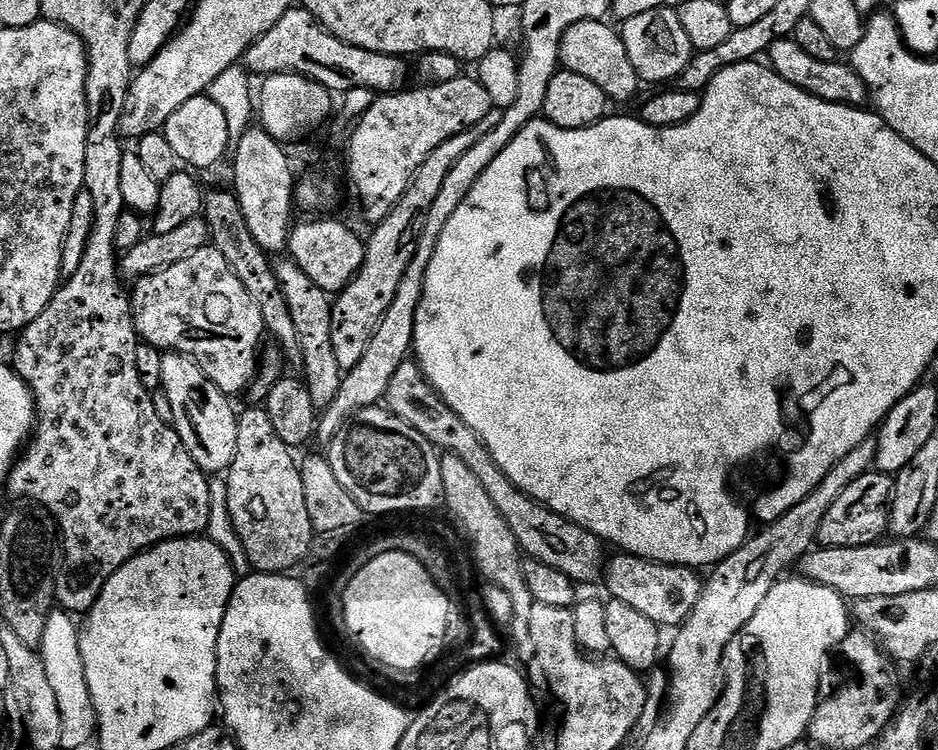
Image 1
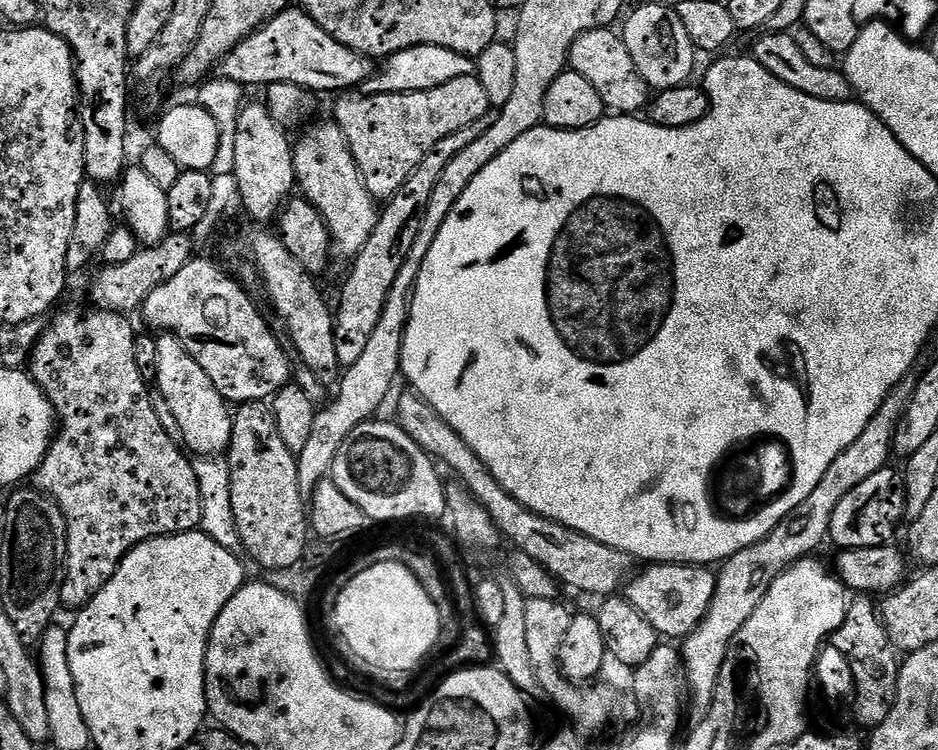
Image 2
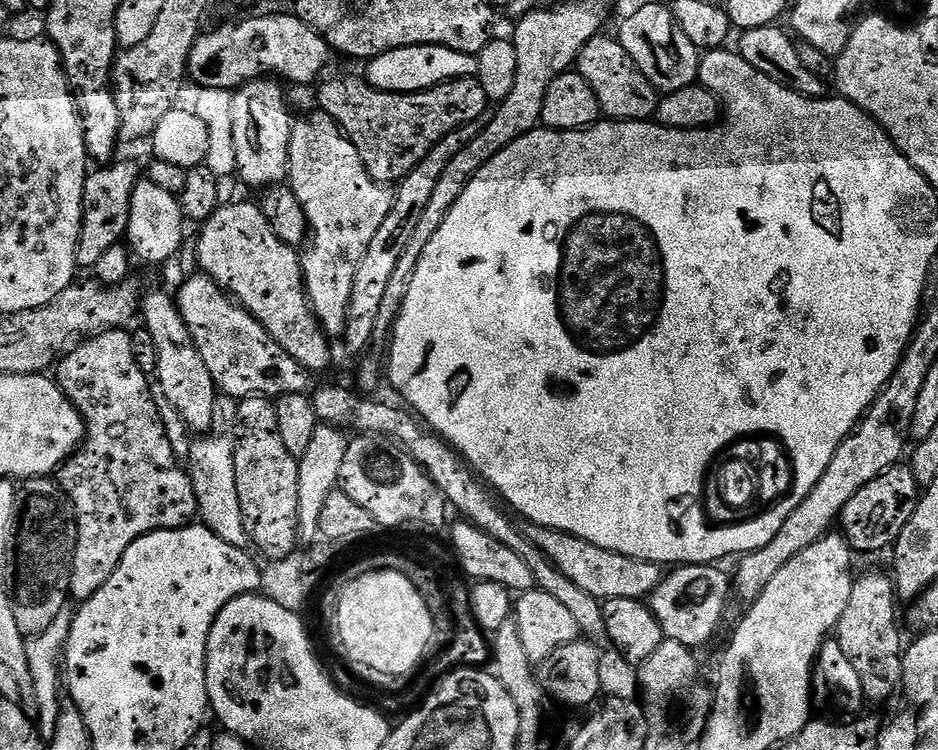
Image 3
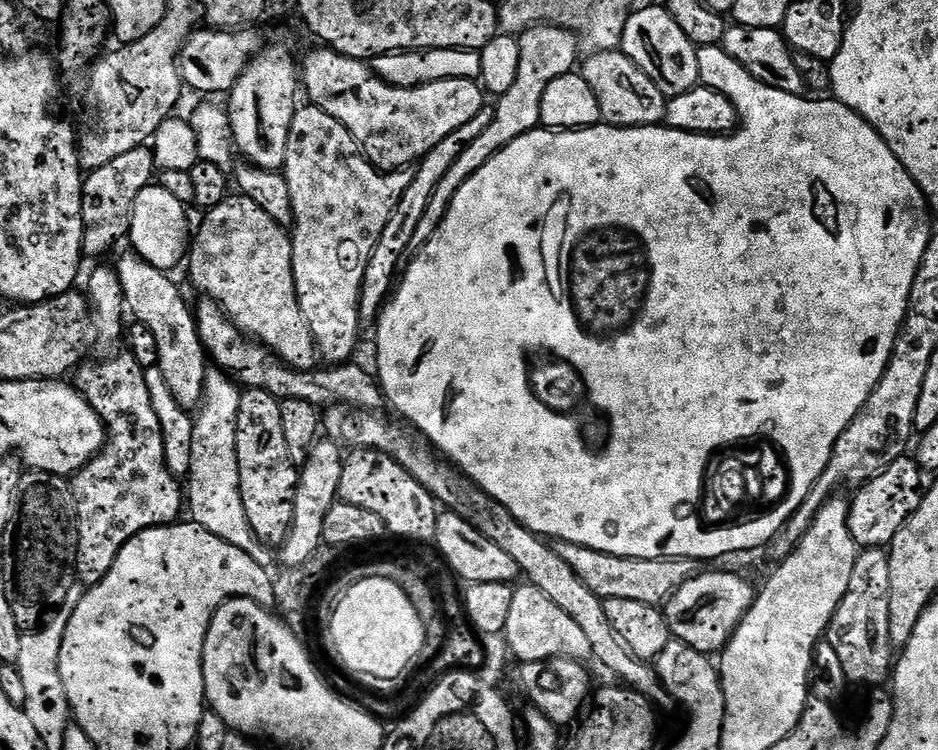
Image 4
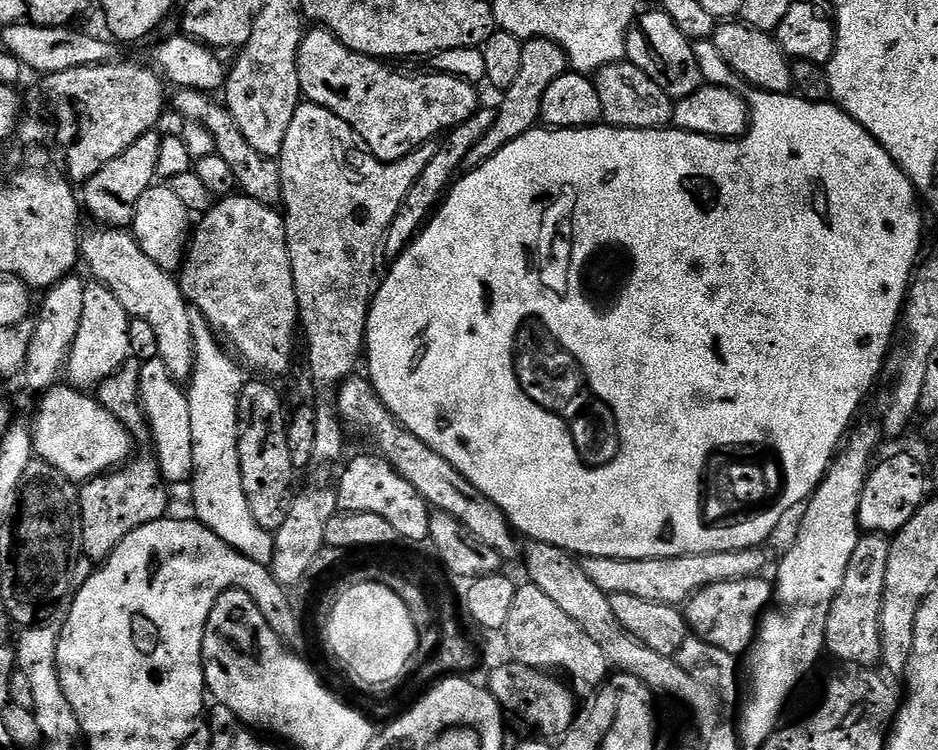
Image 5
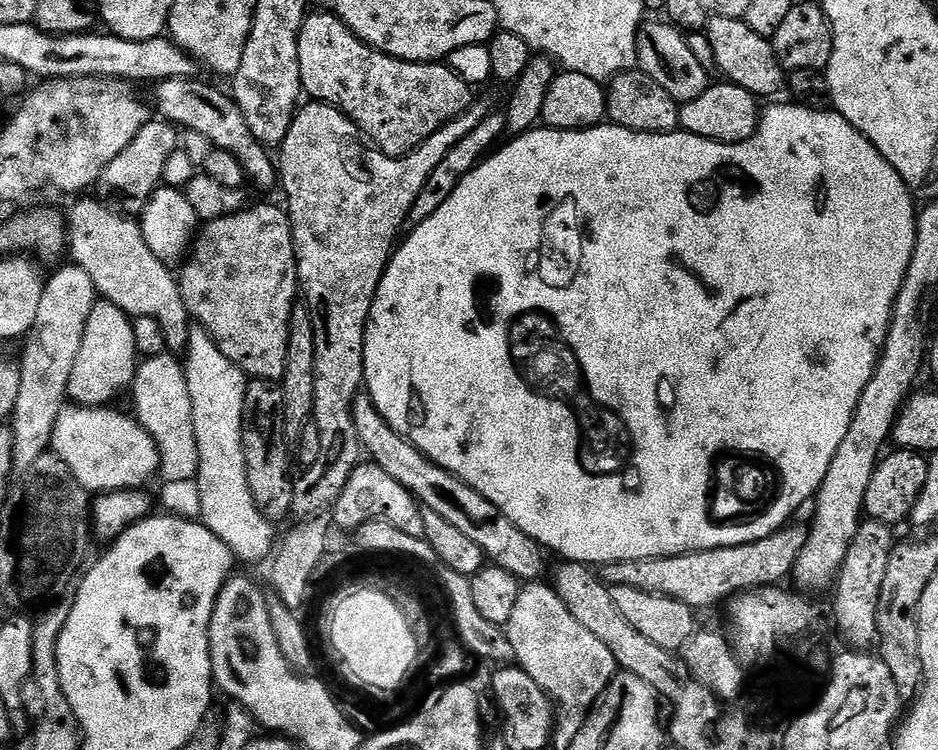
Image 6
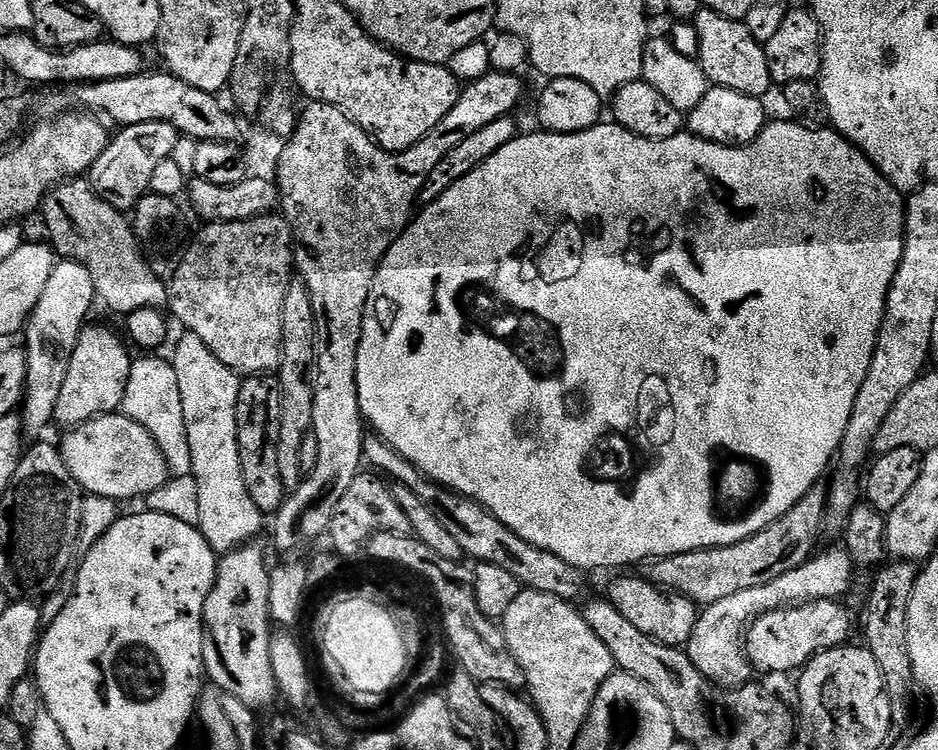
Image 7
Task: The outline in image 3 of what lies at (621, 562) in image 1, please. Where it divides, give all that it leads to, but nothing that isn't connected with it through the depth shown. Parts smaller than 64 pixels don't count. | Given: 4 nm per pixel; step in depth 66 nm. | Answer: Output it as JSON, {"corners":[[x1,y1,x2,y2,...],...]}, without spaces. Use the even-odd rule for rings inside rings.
{"corners":[[685,564,671,569,661,579,646,603,652,609,654,618,662,626,665,637,693,650,700,647,715,634,724,620,728,608,728,596,733,595,734,580,716,564]]}

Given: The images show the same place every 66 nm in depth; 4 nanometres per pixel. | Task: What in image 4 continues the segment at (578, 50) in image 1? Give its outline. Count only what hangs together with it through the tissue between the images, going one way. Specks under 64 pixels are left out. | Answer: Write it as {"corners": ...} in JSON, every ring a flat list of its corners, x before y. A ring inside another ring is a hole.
{"corners":[[623,50,594,52,587,58,588,61,586,61,587,59,583,61,584,68,582,64,582,75,586,78,586,82,590,82,590,90,594,90,594,94,598,98,600,118,603,123,612,124,615,128,645,128,663,121,668,100,662,94,662,90,658,90,656,81,650,79]]}

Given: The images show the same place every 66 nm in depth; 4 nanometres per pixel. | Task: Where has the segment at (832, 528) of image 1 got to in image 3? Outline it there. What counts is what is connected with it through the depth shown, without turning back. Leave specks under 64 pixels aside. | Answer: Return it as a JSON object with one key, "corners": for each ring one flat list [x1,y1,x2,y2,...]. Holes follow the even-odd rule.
{"corners":[[904,462,896,464,878,478,874,478,874,482,866,482,866,486,862,486,862,490,858,490,858,494,854,494,850,502,846,502,846,506,840,511,839,531,853,553,891,549,896,543,898,534,902,534,902,526,910,522,921,495,922,486,914,478,911,467]]}

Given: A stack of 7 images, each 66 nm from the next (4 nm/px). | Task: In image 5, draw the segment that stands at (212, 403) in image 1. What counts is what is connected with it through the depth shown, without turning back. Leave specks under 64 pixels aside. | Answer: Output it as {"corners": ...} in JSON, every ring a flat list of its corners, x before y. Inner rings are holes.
{"corners":[[96,231,100,232,92,232,79,241,79,255,83,263,85,260,89,270,96,275,93,277,112,291,129,317,150,322,150,326,154,326,154,334,158,337,158,357,165,363,173,379,177,382,187,381,194,366,194,319,188,301,180,293,179,283,143,253,131,231]]}

